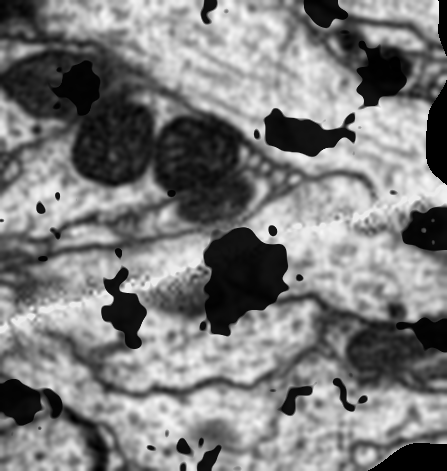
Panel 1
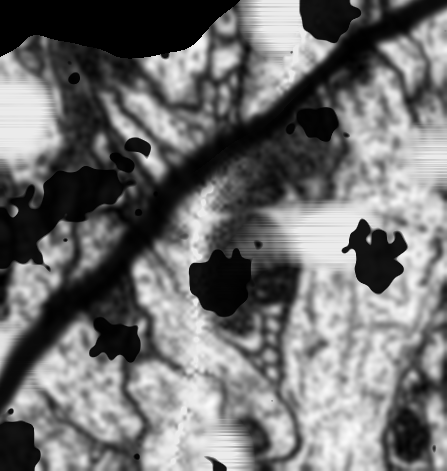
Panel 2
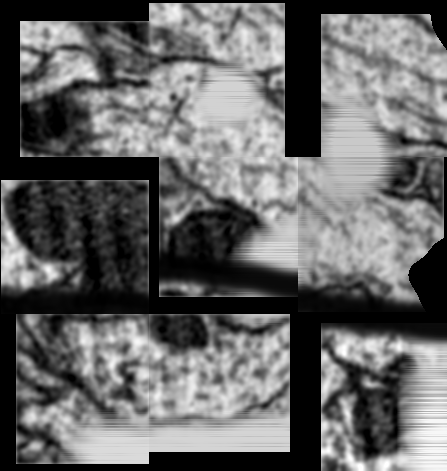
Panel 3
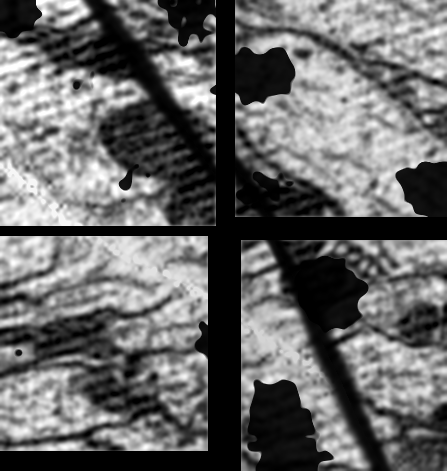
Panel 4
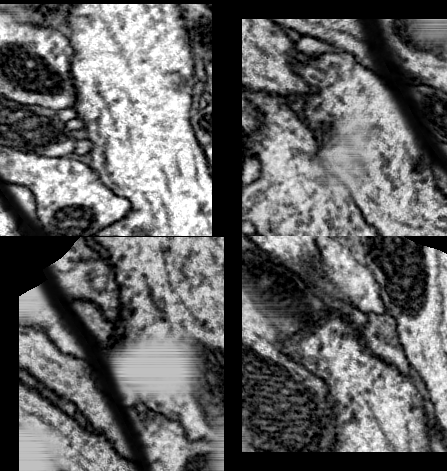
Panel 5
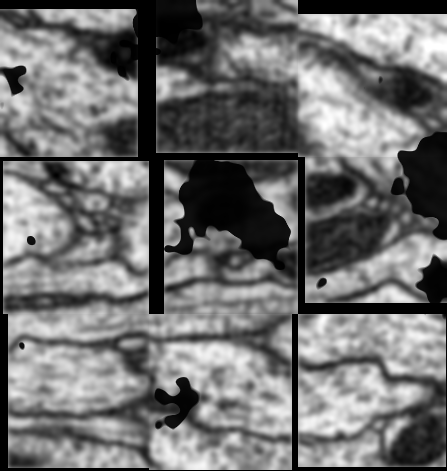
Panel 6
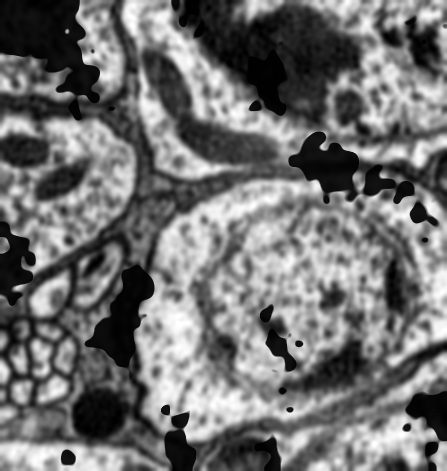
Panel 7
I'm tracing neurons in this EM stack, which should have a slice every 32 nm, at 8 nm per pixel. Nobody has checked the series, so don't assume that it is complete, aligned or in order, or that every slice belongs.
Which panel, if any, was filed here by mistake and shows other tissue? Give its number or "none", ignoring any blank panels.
7

